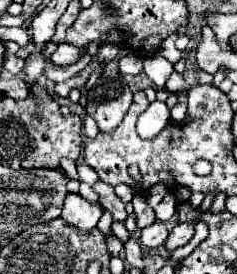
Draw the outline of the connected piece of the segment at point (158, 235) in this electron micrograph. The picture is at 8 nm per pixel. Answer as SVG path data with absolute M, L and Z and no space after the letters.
M156 221L154 225L142 229L140 243L142 243L144 247L152 249L152 247L160 247L160 245L164 245L166 237L168 237L168 229L166 229L166 225L164 225L162 221Z

